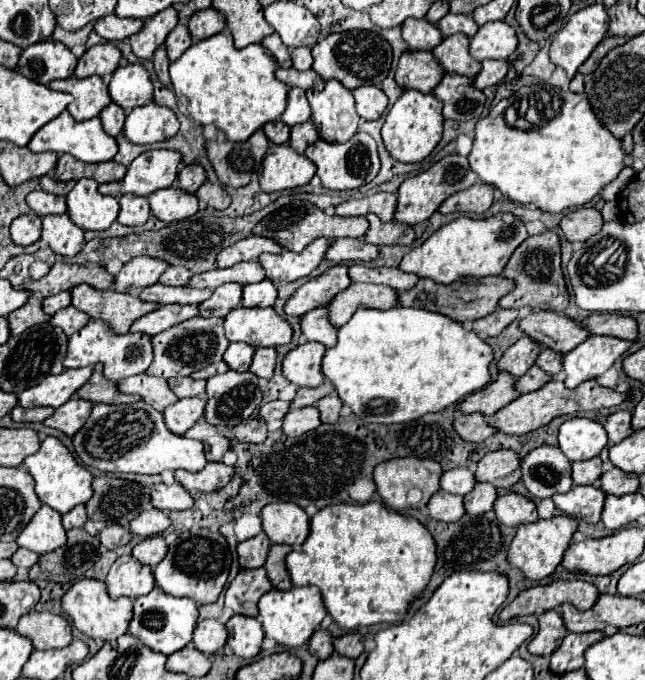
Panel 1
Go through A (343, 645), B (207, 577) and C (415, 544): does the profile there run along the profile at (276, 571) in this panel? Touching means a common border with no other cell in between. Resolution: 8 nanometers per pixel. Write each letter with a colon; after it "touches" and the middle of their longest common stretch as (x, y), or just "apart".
A: apart
B: apart
C: touches (287, 568)

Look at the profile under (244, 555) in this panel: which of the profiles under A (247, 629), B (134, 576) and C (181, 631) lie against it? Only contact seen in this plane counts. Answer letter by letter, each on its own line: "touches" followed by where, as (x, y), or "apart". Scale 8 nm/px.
A: apart
B: apart
C: apart

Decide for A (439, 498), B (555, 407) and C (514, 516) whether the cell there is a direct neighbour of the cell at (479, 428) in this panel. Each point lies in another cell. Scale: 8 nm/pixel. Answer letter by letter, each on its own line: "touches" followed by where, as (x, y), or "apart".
A: apart
B: touches (490, 425)
C: apart

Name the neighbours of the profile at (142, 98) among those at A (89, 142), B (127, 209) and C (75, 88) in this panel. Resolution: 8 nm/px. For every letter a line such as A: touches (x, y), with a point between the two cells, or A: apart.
A: apart
B: apart
C: touches (108, 91)

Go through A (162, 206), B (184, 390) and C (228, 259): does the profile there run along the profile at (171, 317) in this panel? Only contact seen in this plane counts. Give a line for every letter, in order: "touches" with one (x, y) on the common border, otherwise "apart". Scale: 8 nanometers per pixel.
A: apart
B: apart
C: apart

